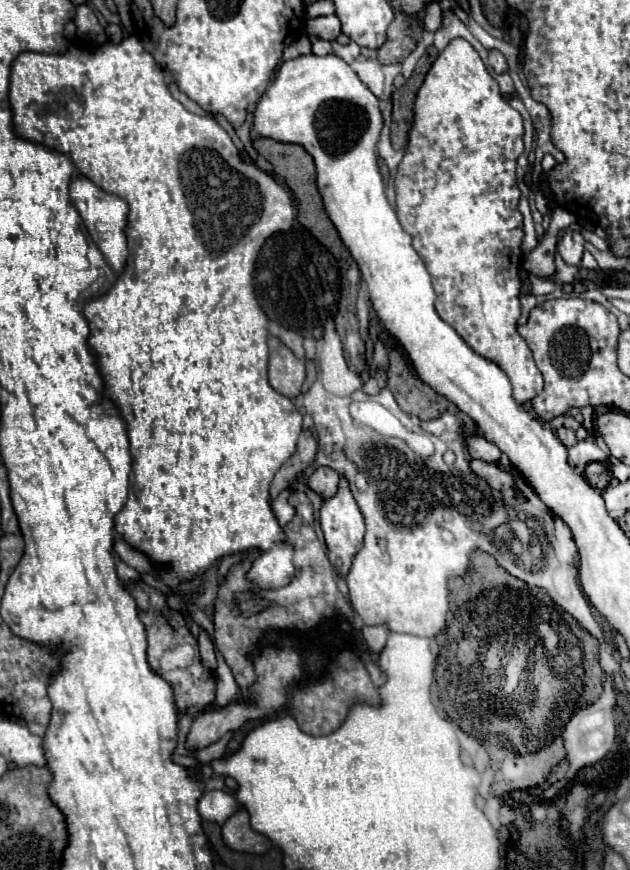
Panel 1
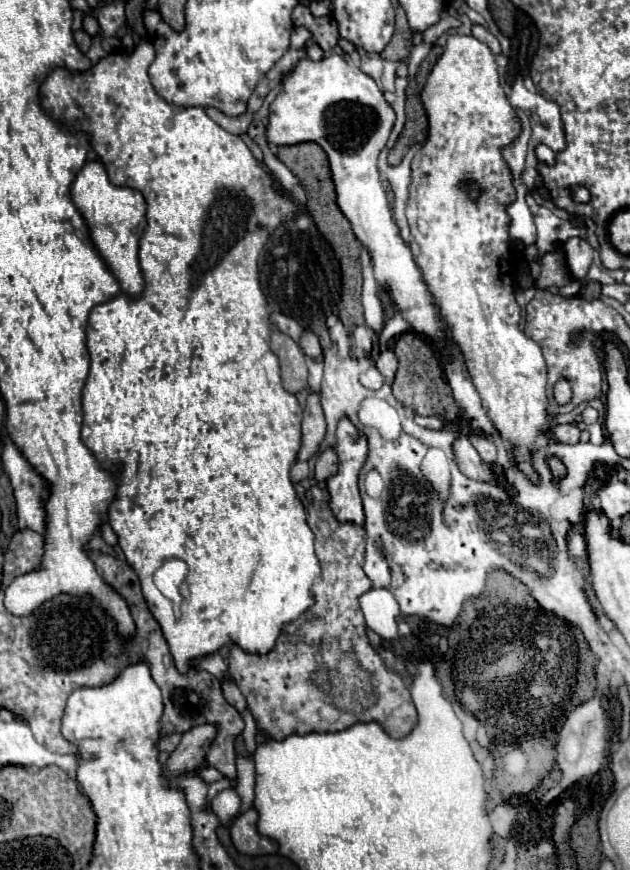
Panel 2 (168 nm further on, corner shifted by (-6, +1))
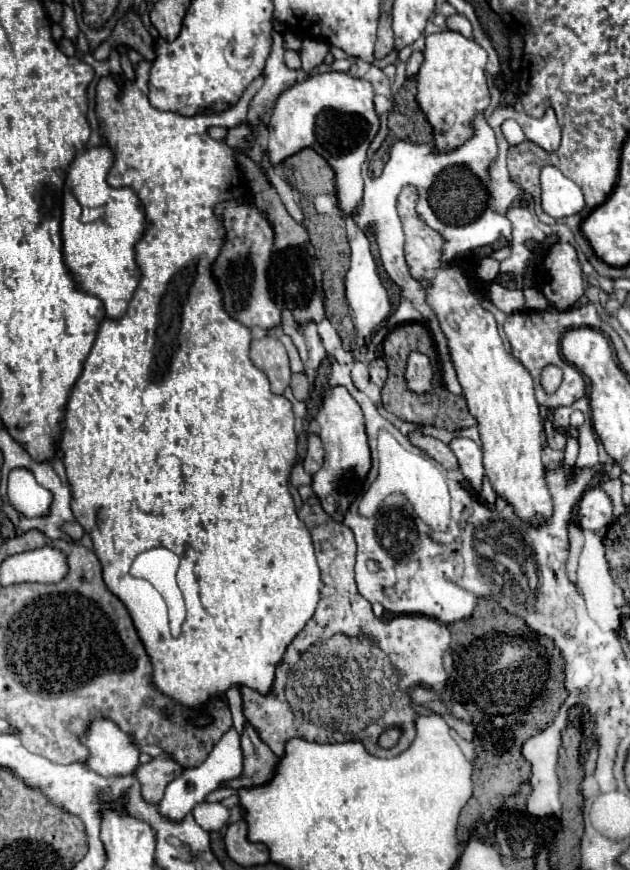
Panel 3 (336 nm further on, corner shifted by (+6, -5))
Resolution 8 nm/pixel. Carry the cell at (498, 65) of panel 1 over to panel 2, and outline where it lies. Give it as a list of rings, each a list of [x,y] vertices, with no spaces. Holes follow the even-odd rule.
[[[474,25],[474,27],[472,27],[472,35],[474,35],[478,41],[486,43],[486,45],[492,49],[494,55],[500,53],[500,43],[498,43],[498,39],[496,39],[488,29],[484,29],[482,25]]]

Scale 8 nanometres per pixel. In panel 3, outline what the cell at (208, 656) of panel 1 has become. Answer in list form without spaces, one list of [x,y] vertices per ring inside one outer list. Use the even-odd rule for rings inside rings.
[[[244,723],[240,743],[244,751],[244,771],[238,779],[228,781],[226,787],[240,789],[240,787],[254,787],[266,783],[274,773],[278,757],[260,741],[258,733],[250,723]]]

